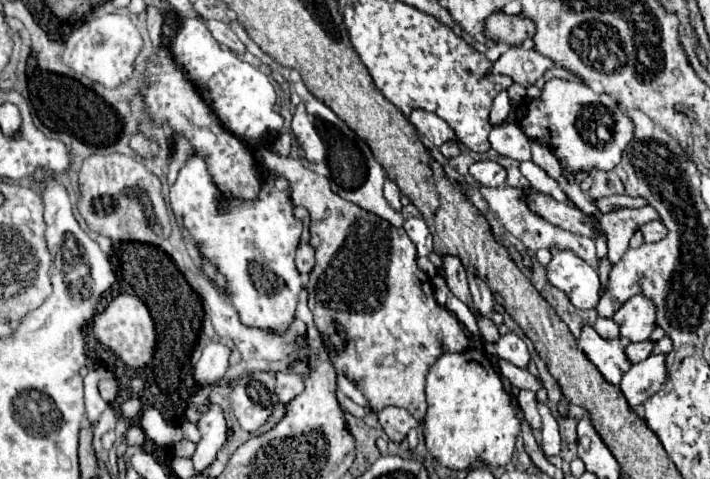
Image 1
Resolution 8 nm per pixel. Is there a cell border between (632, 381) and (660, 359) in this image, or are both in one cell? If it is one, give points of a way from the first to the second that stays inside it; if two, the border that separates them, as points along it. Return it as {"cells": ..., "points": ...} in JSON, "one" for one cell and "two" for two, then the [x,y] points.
{"cells":"one","points":[[646,375]]}

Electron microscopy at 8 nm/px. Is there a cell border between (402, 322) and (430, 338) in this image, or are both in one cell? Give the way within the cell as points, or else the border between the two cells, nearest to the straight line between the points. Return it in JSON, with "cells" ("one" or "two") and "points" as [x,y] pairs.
{"cells":"one","points":[[418,327]]}

